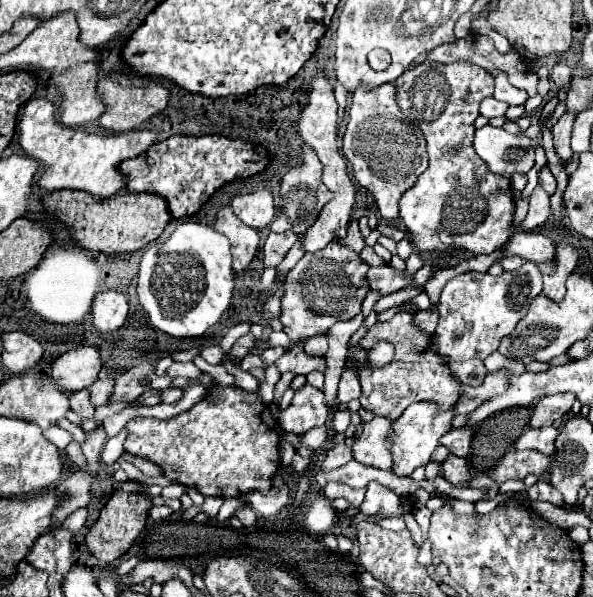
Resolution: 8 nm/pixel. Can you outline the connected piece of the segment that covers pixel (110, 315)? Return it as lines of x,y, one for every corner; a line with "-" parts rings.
105,291
99,293
93,301
93,325
99,331
115,331
119,329
129,313
129,303
123,293

